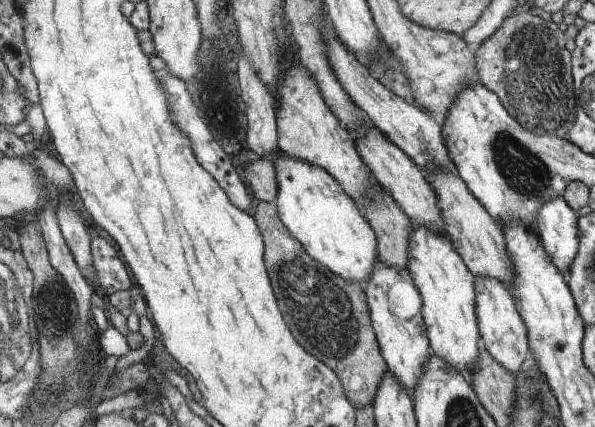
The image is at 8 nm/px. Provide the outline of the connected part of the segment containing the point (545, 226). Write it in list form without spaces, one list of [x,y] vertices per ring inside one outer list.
[[[556,196],[539,205],[533,219],[534,233],[538,235],[553,264],[567,277],[567,267],[578,251],[579,228],[575,210]]]

